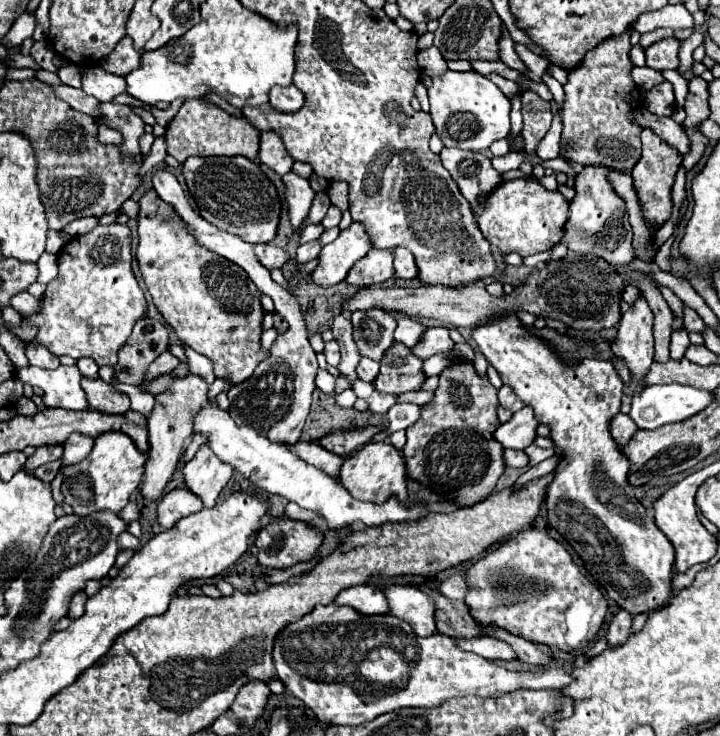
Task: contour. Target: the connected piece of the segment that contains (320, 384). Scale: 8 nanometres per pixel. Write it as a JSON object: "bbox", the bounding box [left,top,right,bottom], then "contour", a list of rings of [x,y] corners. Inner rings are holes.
{"bbox":[316,369,334,393],"contour":[[[318,369],[316,373],[316,387],[324,393],[334,393],[334,377],[326,369]]]}

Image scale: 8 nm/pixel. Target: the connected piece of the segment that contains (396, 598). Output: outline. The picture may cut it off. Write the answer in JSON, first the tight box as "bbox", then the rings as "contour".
{"bbox":[384,587,436,637],"contour":[[[384,587],[390,597],[390,615],[410,623],[420,637],[436,635],[436,603],[416,587]]]}

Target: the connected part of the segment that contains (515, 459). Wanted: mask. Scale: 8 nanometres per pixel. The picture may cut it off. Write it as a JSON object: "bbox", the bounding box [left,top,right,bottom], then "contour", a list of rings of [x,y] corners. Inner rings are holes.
{"bbox":[504,449,528,467],"contour":[[[506,449],[504,451],[504,461],[506,461],[508,467],[526,467],[528,465],[528,455],[524,451]]]}

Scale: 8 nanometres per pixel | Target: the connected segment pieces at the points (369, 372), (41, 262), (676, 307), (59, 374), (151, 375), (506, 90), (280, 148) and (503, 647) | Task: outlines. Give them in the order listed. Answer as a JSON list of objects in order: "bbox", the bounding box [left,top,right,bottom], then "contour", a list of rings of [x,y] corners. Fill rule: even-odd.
[{"bbox":[358,357,380,383],"contour":[[[362,357],[360,359],[360,365],[358,365],[358,377],[362,381],[374,383],[374,379],[378,377],[378,369],[380,369],[380,365],[376,361],[370,361],[368,357]]]},{"bbox":[38,253,56,285],"contour":[[[44,253],[40,259],[38,259],[38,271],[40,271],[40,275],[38,275],[38,283],[42,283],[42,285],[48,285],[54,277],[56,277],[56,255],[52,255],[52,253]]]},{"bbox":[660,287,684,319],"contour":[[[660,287],[660,293],[662,293],[662,297],[666,299],[666,303],[670,305],[670,309],[672,309],[674,313],[678,313],[678,317],[682,319],[682,305],[684,305],[684,303],[682,303],[668,287]]]},{"bbox":[18,366,88,411],"contour":[[[26,366],[18,371],[18,377],[23,384],[40,387],[44,391],[42,405],[46,409],[64,407],[70,411],[84,411],[88,409],[88,399],[84,389],[80,387],[80,371],[78,367],[56,367],[54,370],[40,369]]]},{"bbox":[144,353,180,383],"contour":[[[162,353],[162,357],[158,357],[150,367],[148,367],[148,373],[144,375],[144,381],[148,383],[148,381],[152,381],[152,379],[156,379],[156,377],[160,377],[160,375],[164,375],[164,373],[170,373],[170,371],[174,371],[176,367],[180,365],[180,361],[172,355],[172,353]]]},{"bbox":[488,75,520,99],"contour":[[[488,75],[488,79],[494,81],[494,83],[498,85],[498,89],[500,89],[508,99],[512,99],[516,93],[520,93],[520,89],[518,89],[518,85],[514,85],[514,81],[506,81],[504,77],[498,77],[498,75]]]},{"bbox":[258,131,294,175],"contour":[[[272,131],[262,133],[258,159],[260,159],[260,163],[264,163],[270,169],[274,169],[278,175],[286,175],[292,169],[292,165],[294,165],[294,159],[286,151],[280,135],[272,133]]]},{"bbox":[454,635,518,661],"contour":[[[488,635],[478,637],[478,639],[468,639],[468,641],[464,641],[464,639],[454,639],[454,641],[458,643],[460,649],[472,651],[472,653],[476,653],[476,655],[488,659],[488,661],[496,661],[496,659],[512,661],[512,659],[518,659],[516,651],[508,643],[504,643],[500,639],[494,639],[494,637],[488,637]]]}]

